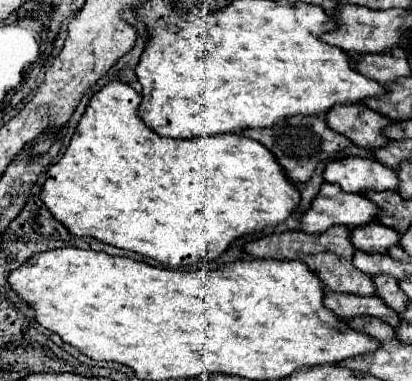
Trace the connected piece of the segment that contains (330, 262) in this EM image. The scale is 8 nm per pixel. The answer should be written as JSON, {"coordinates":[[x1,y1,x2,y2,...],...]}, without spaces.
{"coordinates":[[338,225,338,227,330,227,328,231,324,231,322,235,308,235,304,231,288,231,288,233,280,233,280,235,266,235,262,239,250,241,246,243,246,251,254,257,260,259,300,259,304,261,314,273,318,273,318,277,322,279,322,283,330,289,330,291,342,291,342,293,354,293,354,295,376,295,374,291,374,283,372,277,364,275,362,271,354,269,352,265,352,255,354,255,354,245,350,241,350,227]]}

